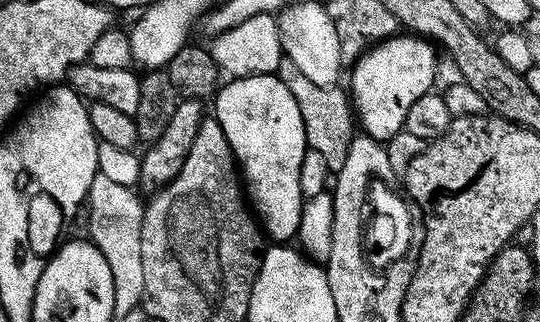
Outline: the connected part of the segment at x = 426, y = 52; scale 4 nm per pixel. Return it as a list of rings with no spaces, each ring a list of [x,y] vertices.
[[[398,33],[374,45],[354,62],[351,73],[350,100],[362,132],[377,143],[387,143],[404,130],[408,109],[423,94],[434,88],[433,72],[437,69],[434,46],[416,35]]]

